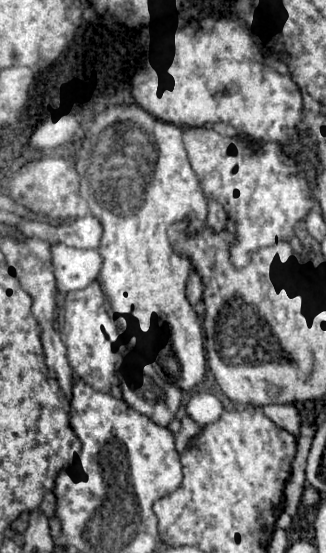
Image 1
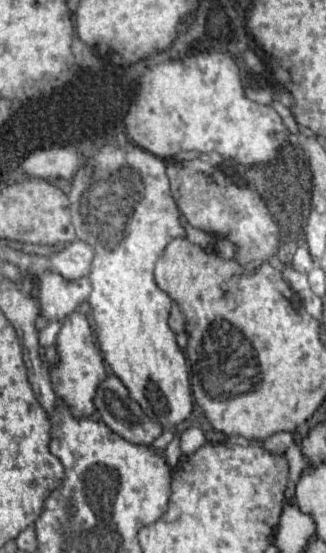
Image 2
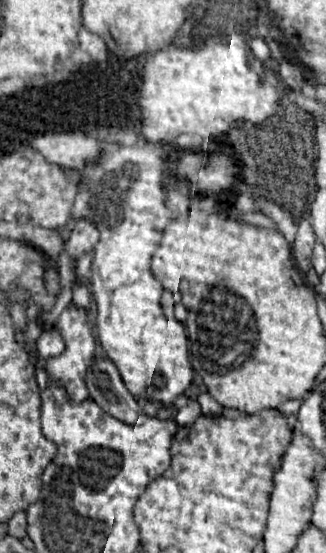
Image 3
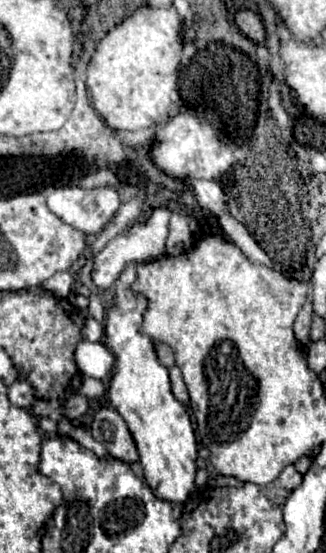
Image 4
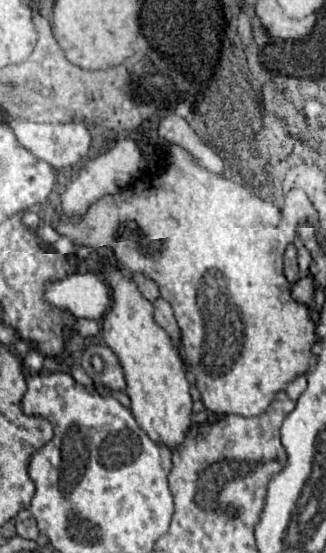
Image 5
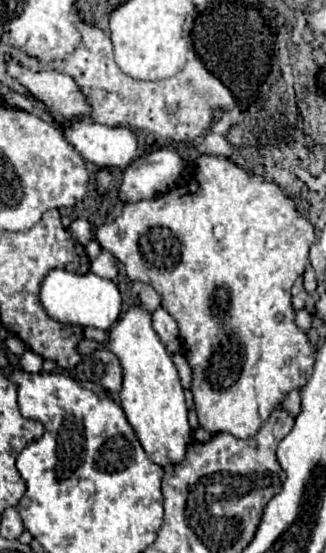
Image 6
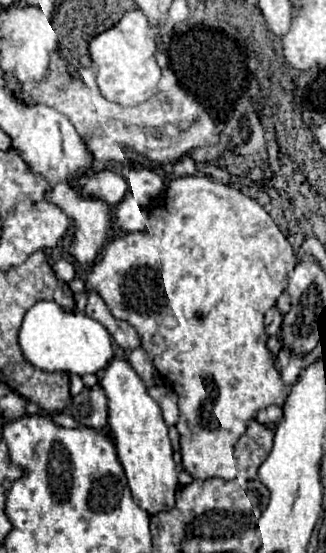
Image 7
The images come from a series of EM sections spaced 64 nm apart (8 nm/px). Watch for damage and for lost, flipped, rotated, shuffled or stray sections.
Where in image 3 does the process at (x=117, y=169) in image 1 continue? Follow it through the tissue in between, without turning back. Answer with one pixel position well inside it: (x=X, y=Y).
(x=123, y=194)

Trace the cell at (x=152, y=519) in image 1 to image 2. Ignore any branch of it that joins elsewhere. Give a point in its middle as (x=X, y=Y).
(x=88, y=536)

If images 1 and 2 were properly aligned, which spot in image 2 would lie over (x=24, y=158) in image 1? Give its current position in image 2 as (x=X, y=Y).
(x=12, y=188)

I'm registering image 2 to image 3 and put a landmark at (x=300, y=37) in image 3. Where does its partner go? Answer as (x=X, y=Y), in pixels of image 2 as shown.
(x=291, y=64)

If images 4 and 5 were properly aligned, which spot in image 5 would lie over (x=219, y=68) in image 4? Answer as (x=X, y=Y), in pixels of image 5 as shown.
(x=182, y=1)

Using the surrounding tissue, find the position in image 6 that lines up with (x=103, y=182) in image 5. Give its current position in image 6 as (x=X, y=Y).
(x=141, y=190)

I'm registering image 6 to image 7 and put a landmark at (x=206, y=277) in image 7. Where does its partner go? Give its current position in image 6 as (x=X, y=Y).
(x=229, y=256)

